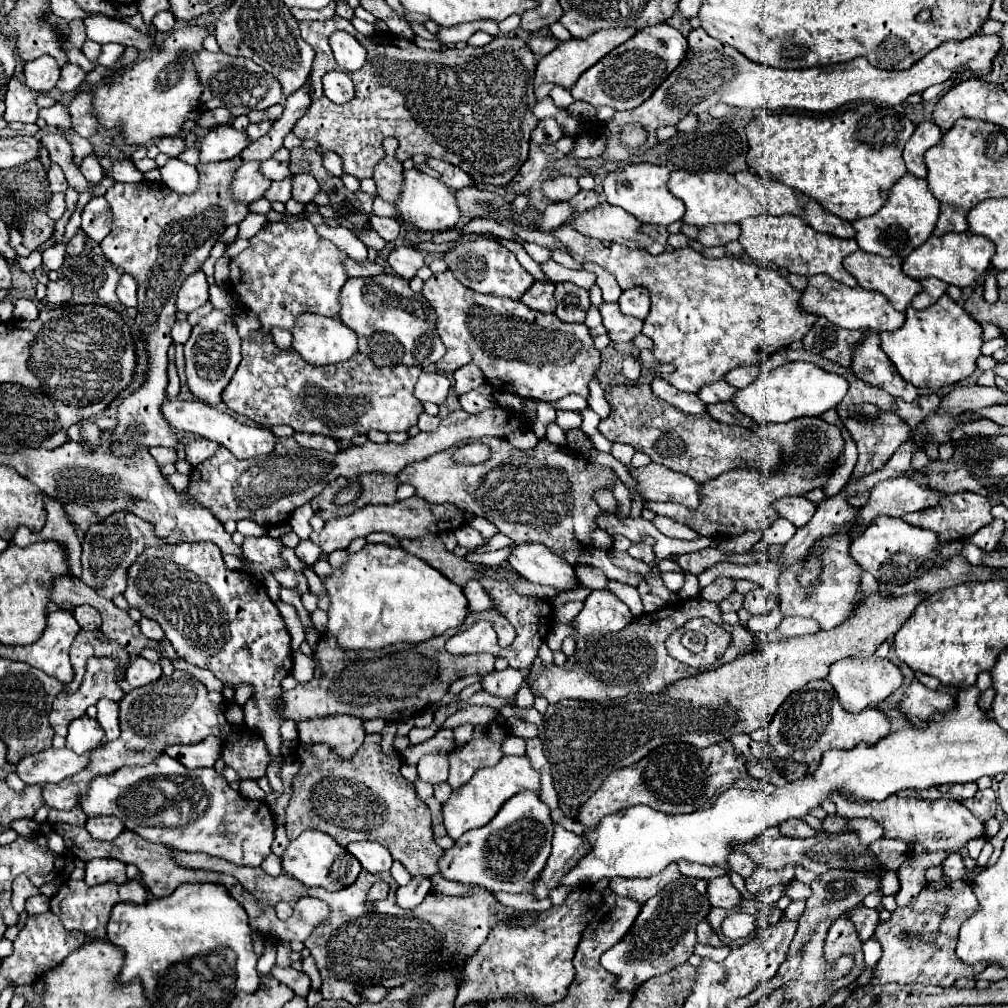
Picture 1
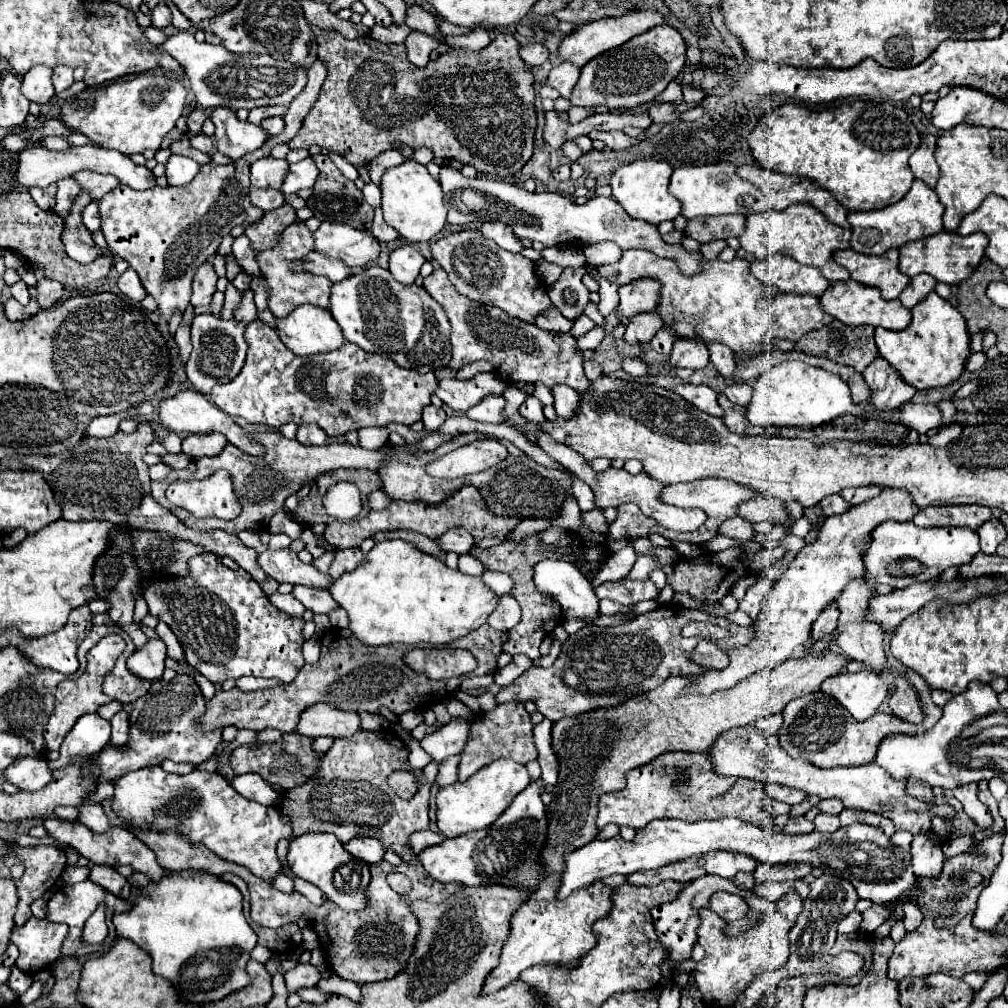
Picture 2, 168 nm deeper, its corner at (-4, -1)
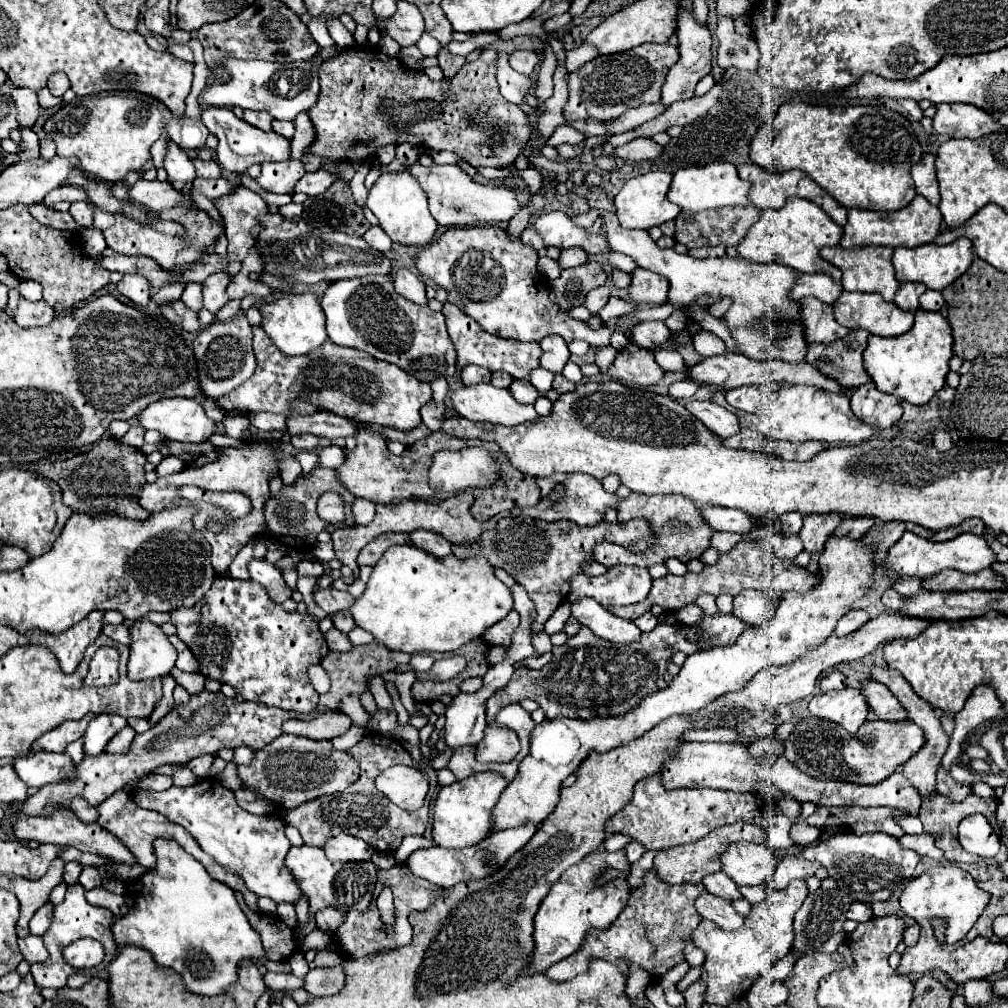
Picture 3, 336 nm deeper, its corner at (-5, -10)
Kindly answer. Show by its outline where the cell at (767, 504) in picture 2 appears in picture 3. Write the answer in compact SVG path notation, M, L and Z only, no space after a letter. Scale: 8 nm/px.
M703 507L701 509L705 521L715 531L731 531L739 535L747 535L755 527L755 519L739 509L729 507Z

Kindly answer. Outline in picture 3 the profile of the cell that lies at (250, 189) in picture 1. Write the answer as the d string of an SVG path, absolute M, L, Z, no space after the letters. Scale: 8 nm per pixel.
M279 161L279 163L263 163L263 171L257 177L257 183L263 191L271 193L291 193L299 177L303 177L303 163L299 161Z

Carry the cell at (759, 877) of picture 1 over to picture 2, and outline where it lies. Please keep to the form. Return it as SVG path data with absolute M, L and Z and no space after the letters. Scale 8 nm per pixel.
M758 864L754 870L756 884L766 882L786 882L786 880L798 880L810 874L810 864Z

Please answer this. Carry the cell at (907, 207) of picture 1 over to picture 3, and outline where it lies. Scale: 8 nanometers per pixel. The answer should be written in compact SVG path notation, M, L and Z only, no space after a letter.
M915 197L907 207L899 211L865 211L851 209L847 213L847 225L843 227L843 249L859 249L859 247L919 247L925 243L933 243L941 233L941 213L935 205L931 205L925 197Z

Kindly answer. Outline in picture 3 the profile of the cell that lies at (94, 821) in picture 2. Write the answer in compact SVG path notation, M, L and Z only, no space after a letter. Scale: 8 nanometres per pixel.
M75 797L75 801L71 801L71 811L73 811L83 823L95 823L97 817L99 817L97 809L91 807L91 805L87 805L81 797Z

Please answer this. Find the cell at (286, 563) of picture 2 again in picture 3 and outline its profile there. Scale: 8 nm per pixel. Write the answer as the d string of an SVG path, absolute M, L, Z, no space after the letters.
M335 587L315 589L315 591L313 591L313 597L315 597L317 605L319 605L323 611L327 611L327 615L337 613L337 611L341 611L341 609L349 609L351 601L355 601L351 593L339 591L339 589L335 589Z

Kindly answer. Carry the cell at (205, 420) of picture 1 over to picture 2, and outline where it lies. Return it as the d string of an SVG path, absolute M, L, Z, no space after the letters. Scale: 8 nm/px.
M182 390L178 392L176 396L170 396L170 398L164 398L160 404L158 404L158 420L160 424L170 430L170 432L176 432L176 434L208 434L208 432L222 432L226 434L228 442L242 448L244 452L252 454L252 456L262 456L262 446L252 442L250 440L250 434L244 432L228 414L224 414L222 410L218 410L206 396L202 396L200 392L196 390Z

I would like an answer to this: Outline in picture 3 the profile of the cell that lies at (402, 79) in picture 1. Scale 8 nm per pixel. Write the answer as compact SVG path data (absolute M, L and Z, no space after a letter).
M375 47L343 49L335 57L327 59L319 73L321 93L317 103L309 109L315 127L315 141L305 149L305 153L327 161L367 161L375 157L377 149L383 145L411 143L433 151L453 151L471 167L511 167L523 147L533 139L533 127L517 105L511 105L501 97L495 71L495 49L483 49L479 59L465 63L455 77L443 77L441 81L429 79L423 69L407 69L397 57L389 57Z

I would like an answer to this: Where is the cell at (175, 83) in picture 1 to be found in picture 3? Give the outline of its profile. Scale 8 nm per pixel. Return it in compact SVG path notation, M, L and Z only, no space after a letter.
M101 95L75 97L51 115L43 127L57 145L57 155L79 157L83 169L105 181L119 181L129 171L141 169L151 159L151 145L161 139L165 129L163 111L151 95Z

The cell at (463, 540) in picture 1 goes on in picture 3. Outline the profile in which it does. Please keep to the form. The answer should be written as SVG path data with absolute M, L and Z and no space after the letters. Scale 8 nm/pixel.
M419 529L415 533L409 533L409 537L411 537L415 547L419 547L419 549L423 549L423 551L435 555L435 557L451 555L451 543L447 539L443 539L441 535L437 535L437 533Z

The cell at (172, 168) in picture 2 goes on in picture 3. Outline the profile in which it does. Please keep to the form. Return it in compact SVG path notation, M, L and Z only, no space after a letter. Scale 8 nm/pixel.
M173 141L169 143L169 151L167 151L167 157L165 157L165 165L163 167L169 173L169 181L171 183L191 183L197 177L193 165L191 165L191 159Z

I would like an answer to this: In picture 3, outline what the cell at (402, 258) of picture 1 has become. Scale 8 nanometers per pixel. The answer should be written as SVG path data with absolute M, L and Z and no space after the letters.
M401 267L397 269L397 273L393 275L393 283L395 283L395 291L403 297L407 297L409 301L415 301L419 305L425 305L427 303L427 297L425 297L425 283L419 275L411 273L409 269Z

